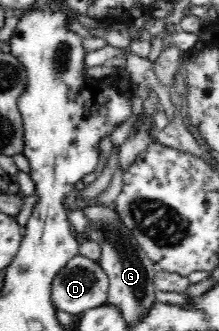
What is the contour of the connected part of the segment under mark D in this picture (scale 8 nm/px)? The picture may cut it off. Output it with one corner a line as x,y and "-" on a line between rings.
74,256
64,267
57,271
50,284
49,298
56,312
67,312
67,314
81,314
86,310
101,307
107,304
109,281
105,271
93,261
84,256

